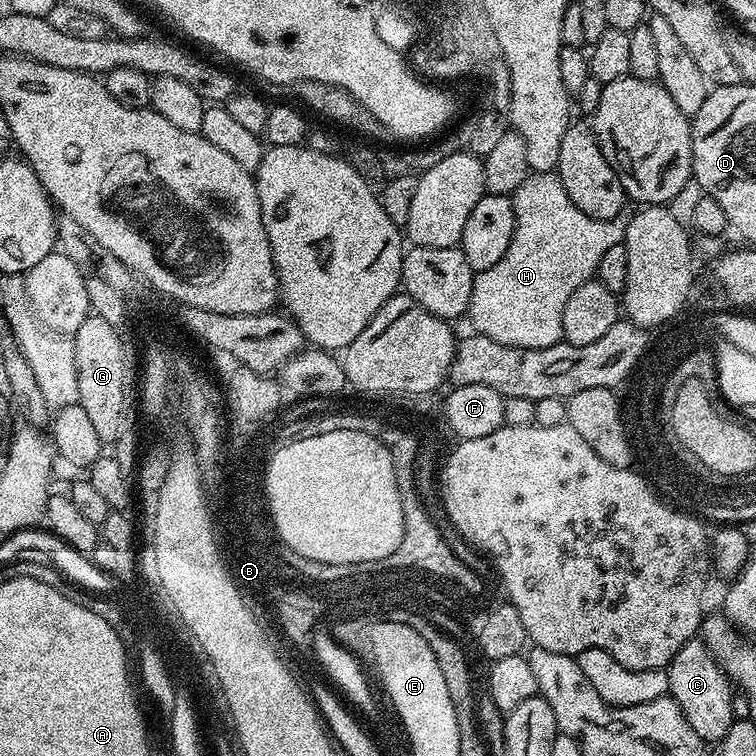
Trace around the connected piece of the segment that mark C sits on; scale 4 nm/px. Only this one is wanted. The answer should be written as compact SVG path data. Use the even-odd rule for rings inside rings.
M703 639L687 640L682 650L674 654L666 671L668 673L668 695L674 702L678 702L682 714L686 714L686 722L694 726L694 734L698 734L698 738L702 738L708 746L715 746L719 740L726 738L726 730L730 730L736 716L732 705L734 685L728 675L720 669Z

